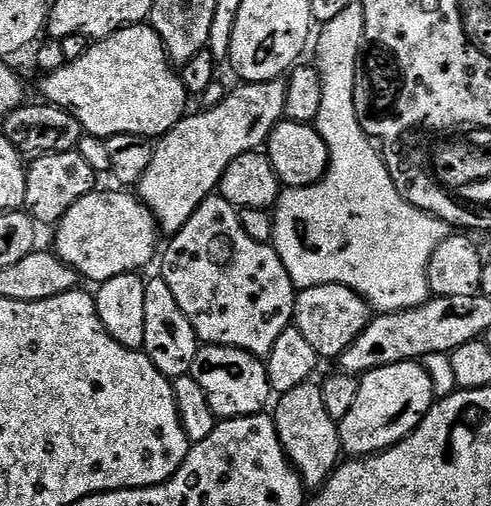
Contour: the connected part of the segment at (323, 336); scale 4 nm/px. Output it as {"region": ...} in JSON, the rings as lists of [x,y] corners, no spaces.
{"region":[[[314,285],[296,292],[293,324],[302,333],[302,337],[306,337],[307,343],[321,360],[339,360],[340,354],[354,342],[358,333],[366,329],[369,318],[368,302],[346,285]]]}

